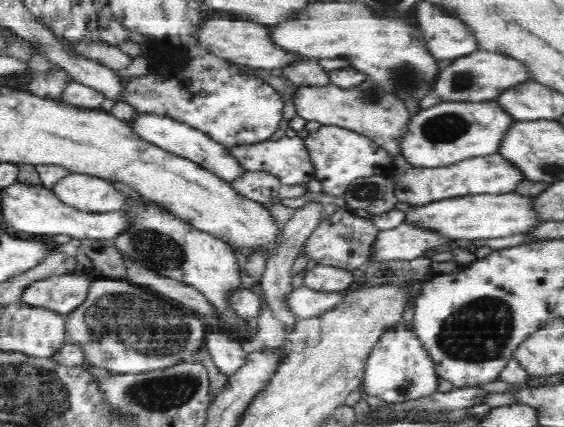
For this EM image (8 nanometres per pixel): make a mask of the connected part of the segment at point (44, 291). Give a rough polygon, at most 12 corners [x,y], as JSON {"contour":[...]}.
{"contour":[[74,272],[36,281],[22,303],[70,315],[96,276]]}

